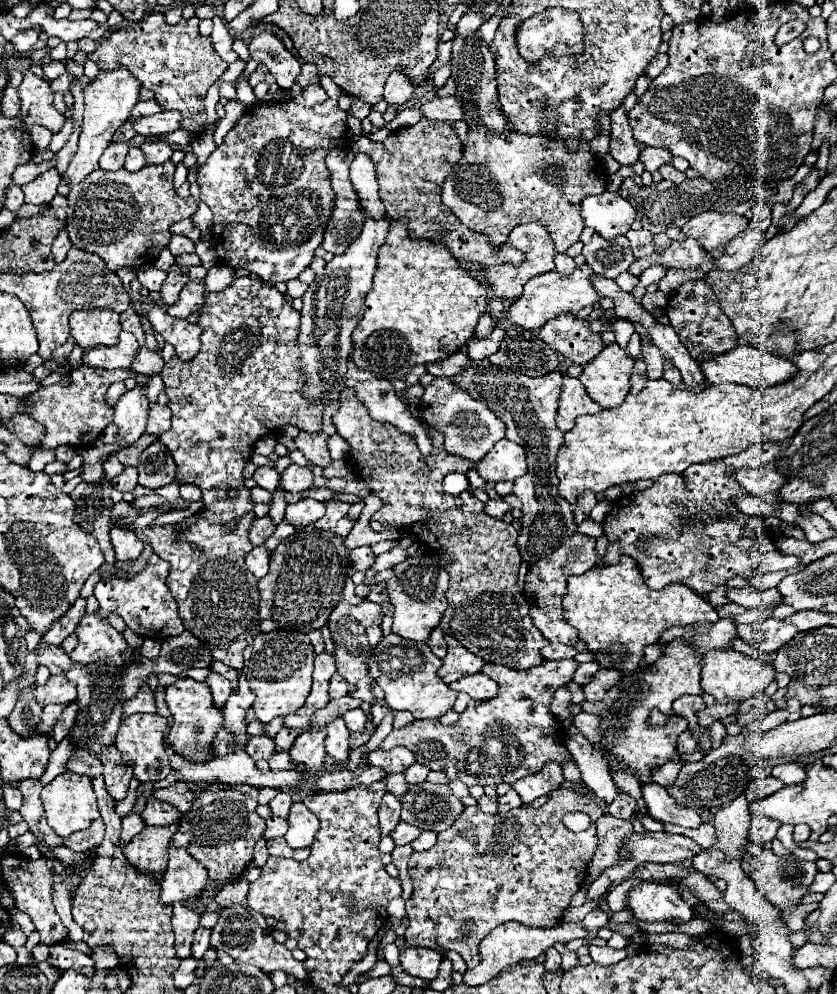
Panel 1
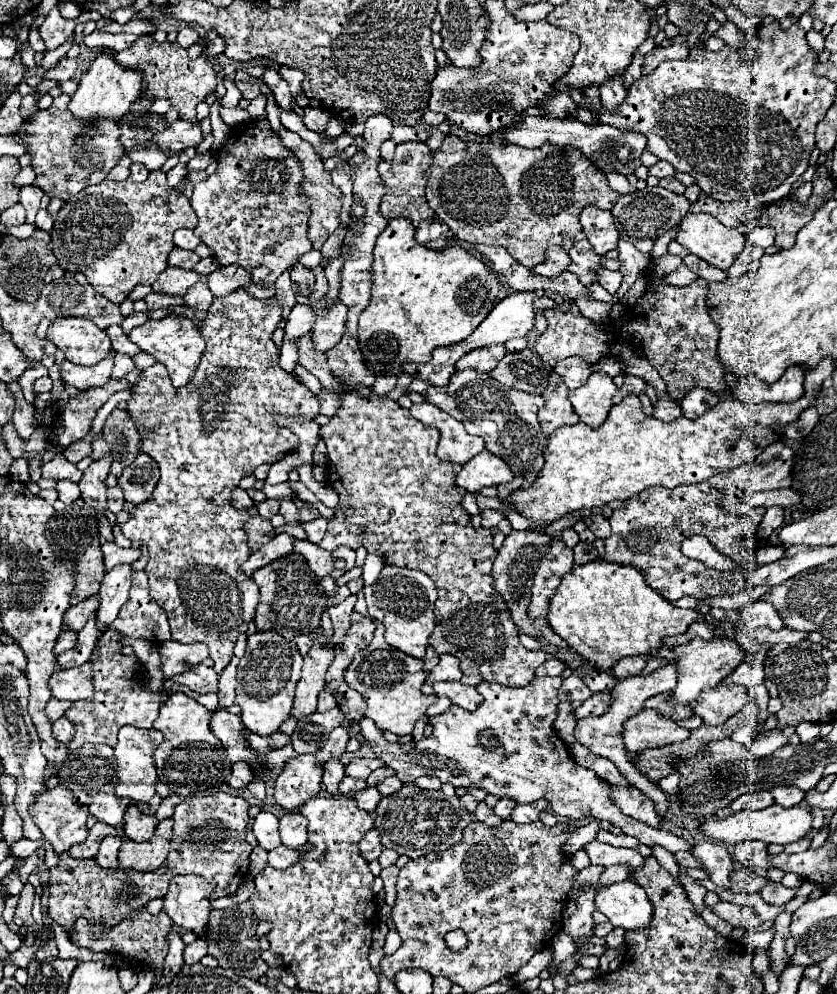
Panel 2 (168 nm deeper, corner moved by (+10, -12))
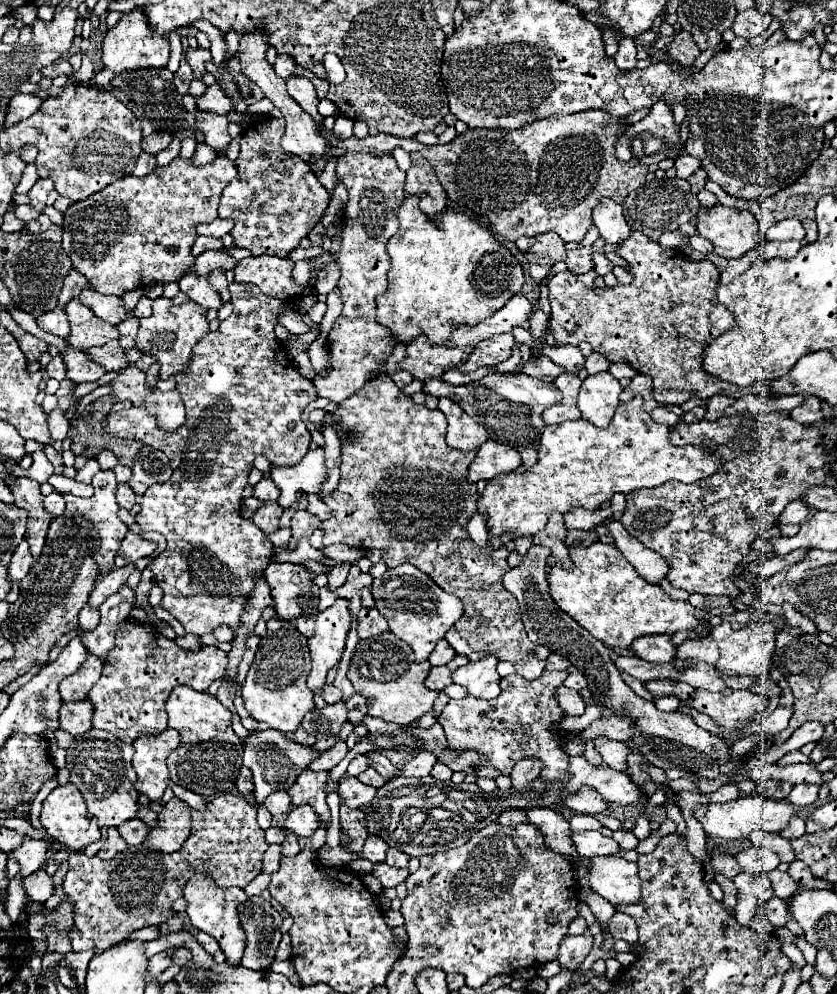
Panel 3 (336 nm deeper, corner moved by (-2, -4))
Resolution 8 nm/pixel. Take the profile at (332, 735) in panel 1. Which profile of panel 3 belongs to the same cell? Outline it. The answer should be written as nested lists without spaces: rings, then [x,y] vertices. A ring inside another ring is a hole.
[[[345,778],[339,782],[339,796],[349,808],[363,808],[377,794],[377,788],[361,784],[357,778]]]

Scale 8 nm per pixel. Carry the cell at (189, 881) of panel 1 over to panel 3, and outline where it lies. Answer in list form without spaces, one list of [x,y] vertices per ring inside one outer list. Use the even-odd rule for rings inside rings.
[[[195,874],[187,882],[187,886],[183,890],[183,898],[187,900],[187,914],[189,914],[191,924],[195,928],[207,932],[209,936],[213,936],[219,942],[219,948],[225,954],[227,964],[241,964],[241,956],[243,956],[247,938],[241,928],[241,922],[239,922],[237,906],[247,900],[247,894],[239,888],[219,888],[215,884],[215,880],[207,878],[203,874]]]

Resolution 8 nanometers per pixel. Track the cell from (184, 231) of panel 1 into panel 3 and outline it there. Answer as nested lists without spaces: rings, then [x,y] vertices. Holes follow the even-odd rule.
[[[215,218],[209,224],[199,224],[197,226],[197,234],[203,236],[213,236],[213,238],[223,238],[225,234],[229,234],[233,228],[233,220],[225,220],[225,218]]]

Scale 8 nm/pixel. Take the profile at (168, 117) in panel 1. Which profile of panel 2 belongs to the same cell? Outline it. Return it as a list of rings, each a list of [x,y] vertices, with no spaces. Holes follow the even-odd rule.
[[[175,120],[169,128],[165,128],[163,132],[159,132],[159,136],[151,138],[149,144],[159,146],[161,150],[179,154],[183,152],[187,146],[197,146],[201,144],[201,128],[199,124],[189,124],[185,120]]]

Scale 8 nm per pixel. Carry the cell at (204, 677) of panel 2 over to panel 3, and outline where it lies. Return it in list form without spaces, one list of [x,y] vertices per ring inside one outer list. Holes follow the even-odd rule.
[[[125,620],[119,624],[115,648],[109,652],[103,674],[89,692],[93,704],[93,726],[131,744],[143,734],[159,734],[167,730],[167,716],[161,706],[177,684],[189,684],[205,692],[209,684],[223,678],[227,668],[227,652],[217,646],[203,646],[199,652],[187,652],[173,640],[155,632],[153,626]]]

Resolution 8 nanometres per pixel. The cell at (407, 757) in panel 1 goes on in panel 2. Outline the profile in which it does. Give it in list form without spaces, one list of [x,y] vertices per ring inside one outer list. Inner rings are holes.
[[[355,758],[345,766],[345,774],[351,776],[351,778],[365,780],[369,776],[369,772],[373,772],[373,770],[377,770],[381,766],[385,766],[385,764],[381,760],[377,760],[377,758],[373,758],[373,760],[371,758]]]

